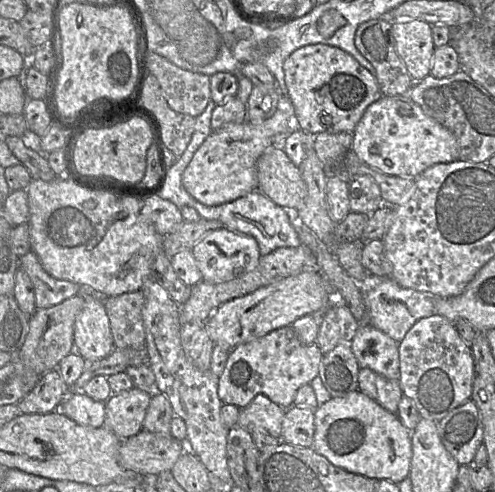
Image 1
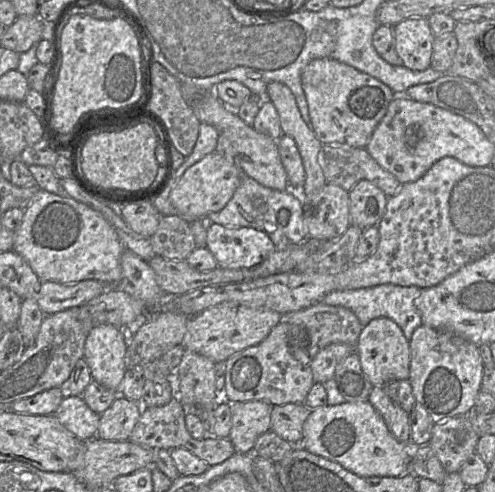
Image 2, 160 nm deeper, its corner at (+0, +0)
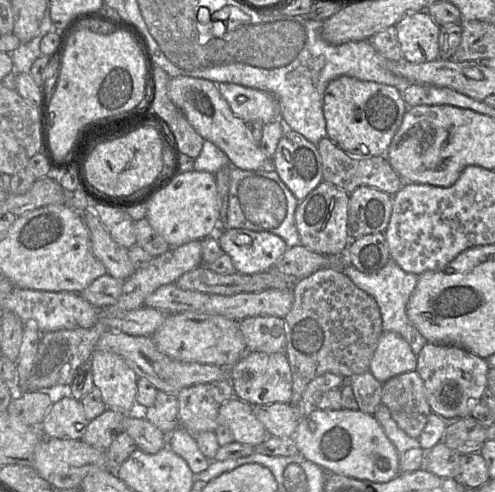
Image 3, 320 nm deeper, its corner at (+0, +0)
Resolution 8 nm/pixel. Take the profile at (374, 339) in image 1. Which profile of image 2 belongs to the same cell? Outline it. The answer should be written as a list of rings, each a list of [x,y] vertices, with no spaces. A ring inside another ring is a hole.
[[[375,318],[365,325],[359,335],[354,351],[358,354],[364,374],[374,386],[384,386],[394,380],[409,378],[409,342],[401,328],[389,318]]]

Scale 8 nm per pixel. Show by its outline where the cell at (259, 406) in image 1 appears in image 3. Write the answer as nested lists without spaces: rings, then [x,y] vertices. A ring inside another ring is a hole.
[[[236,397],[220,405],[219,423],[229,427],[236,442],[255,448],[269,436],[265,426],[256,417],[253,406]]]

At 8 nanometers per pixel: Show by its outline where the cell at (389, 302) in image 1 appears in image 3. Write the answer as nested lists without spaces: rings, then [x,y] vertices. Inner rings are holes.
[[[393,260],[375,274],[366,274],[359,271],[353,265],[348,264],[343,273],[360,289],[371,295],[377,302],[384,331],[392,331],[401,335],[407,342],[414,345],[414,341],[426,344],[427,339],[419,332],[416,326],[411,322],[407,315],[407,306],[409,299],[418,283],[419,275],[405,272]]]

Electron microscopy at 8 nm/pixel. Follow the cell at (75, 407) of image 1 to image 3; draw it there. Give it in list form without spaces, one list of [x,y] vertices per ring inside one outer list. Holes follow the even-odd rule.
[[[68,394],[57,397],[47,412],[41,435],[61,440],[82,440],[89,420],[80,401]]]

